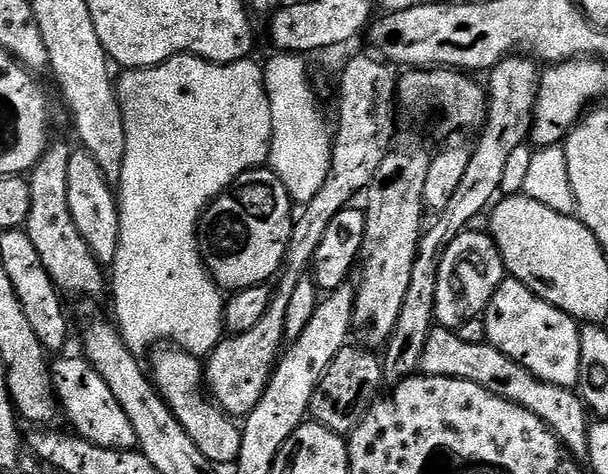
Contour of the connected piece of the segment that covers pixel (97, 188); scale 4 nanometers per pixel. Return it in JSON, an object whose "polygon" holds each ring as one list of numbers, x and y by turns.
{"polygon":[[83,151,73,152,70,159,70,215,86,239,86,247,96,256,101,266,111,266,120,250,120,207,113,186,106,179,102,167,94,163,91,154]]}

